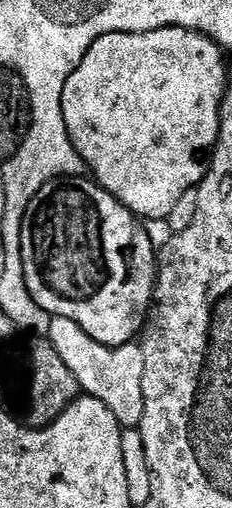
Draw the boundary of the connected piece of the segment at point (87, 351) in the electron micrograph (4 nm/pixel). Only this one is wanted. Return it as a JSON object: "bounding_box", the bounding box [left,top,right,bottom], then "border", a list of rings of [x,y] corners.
{"bounding_box":[48,317,144,428],"border":[[[51,317],[48,337],[52,348],[56,348],[56,352],[60,354],[60,360],[64,360],[64,364],[68,366],[72,376],[76,376],[79,387],[89,397],[100,400],[105,404],[123,428],[141,427],[142,417],[144,416],[144,352],[141,345],[105,346],[96,340],[92,340],[92,336],[88,336],[88,332],[84,332],[80,328],[80,324],[76,324],[67,318],[56,317]]]}

